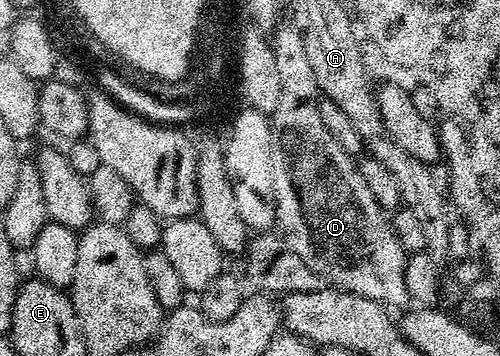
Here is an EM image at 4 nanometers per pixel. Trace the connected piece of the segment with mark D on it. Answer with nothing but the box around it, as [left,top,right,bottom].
[270,20,410,308]

